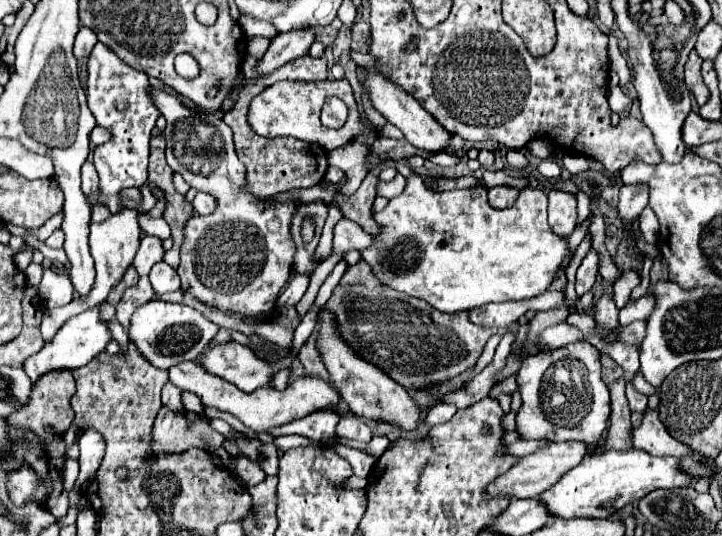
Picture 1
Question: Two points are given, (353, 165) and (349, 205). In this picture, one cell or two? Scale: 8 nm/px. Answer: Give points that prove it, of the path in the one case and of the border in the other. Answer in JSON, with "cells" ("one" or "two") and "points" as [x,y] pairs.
{"cells":"two","points":[[338,193],[355,193],[357,191],[357,188],[359,188],[359,186],[362,184],[362,181],[365,179],[369,169]]}

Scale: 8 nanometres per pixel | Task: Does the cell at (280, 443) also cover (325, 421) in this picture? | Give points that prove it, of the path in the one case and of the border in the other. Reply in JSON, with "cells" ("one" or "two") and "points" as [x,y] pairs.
{"cells":"two","points":[[276,437],[286,435],[299,435],[304,436],[304,439],[315,441],[317,444]]}

